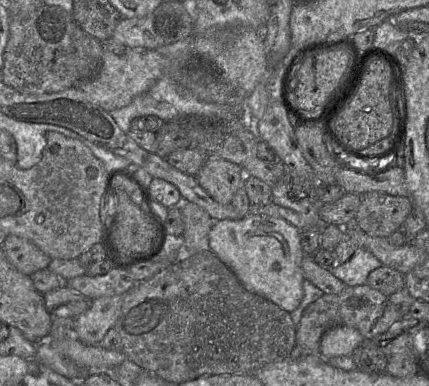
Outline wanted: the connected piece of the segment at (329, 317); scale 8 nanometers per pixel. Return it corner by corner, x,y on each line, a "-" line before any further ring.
368,285
346,287
338,294
323,294
303,311
301,320
296,327
296,345
302,356
322,357
320,340
323,334
337,326
348,326
359,331
364,339
387,332
396,326
403,318
394,309
388,297

